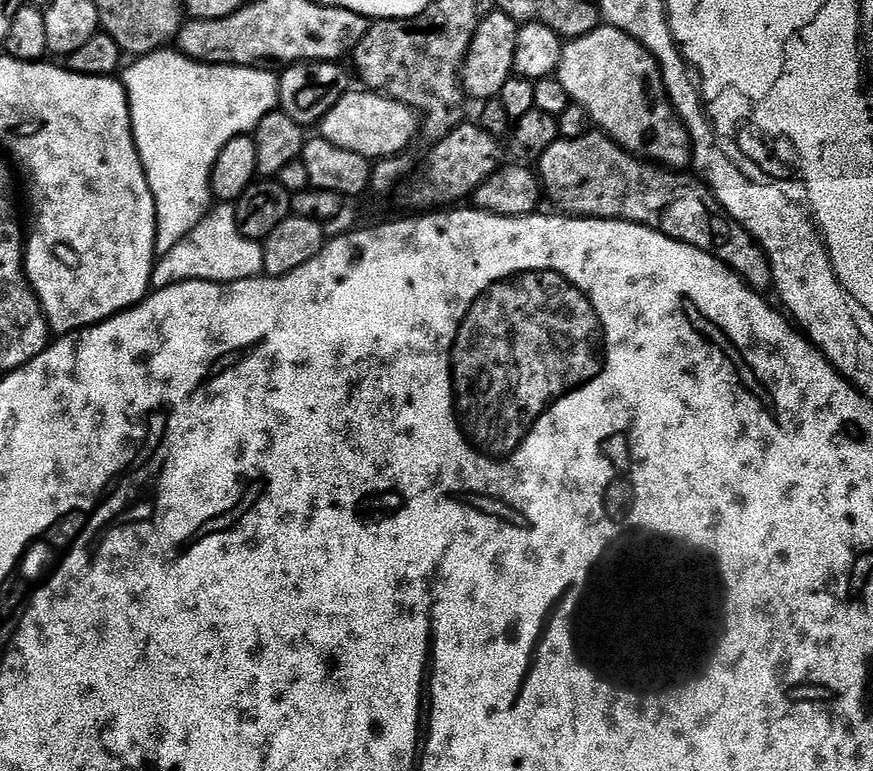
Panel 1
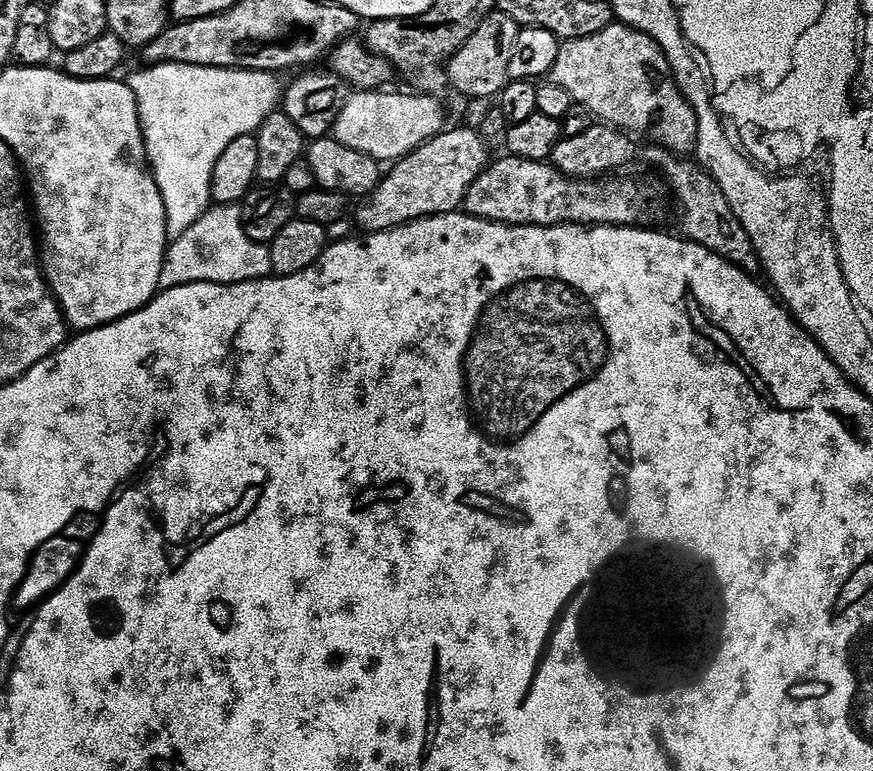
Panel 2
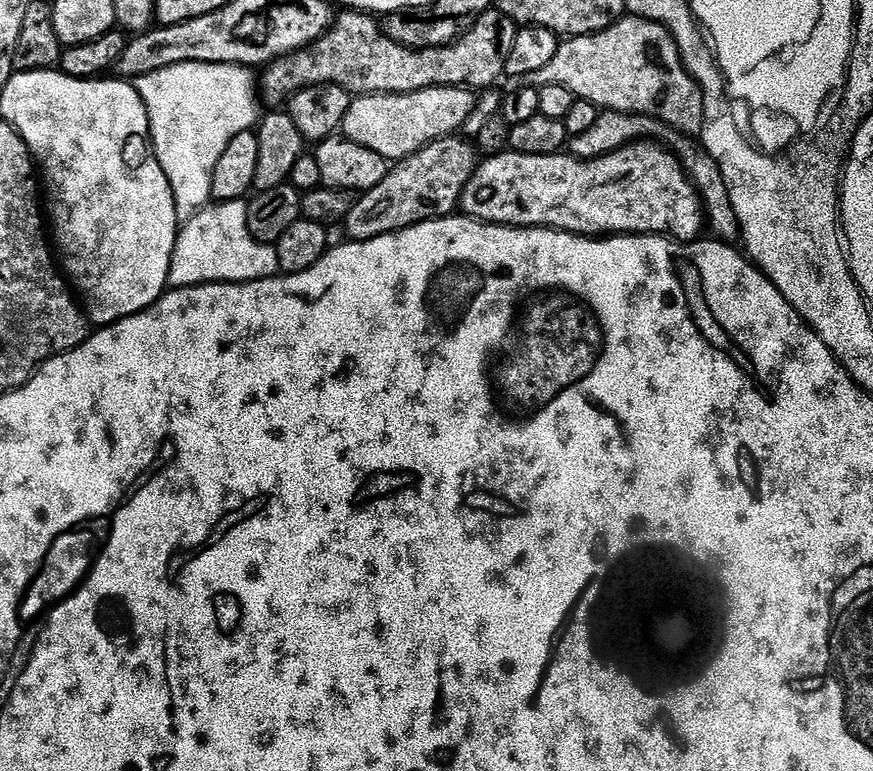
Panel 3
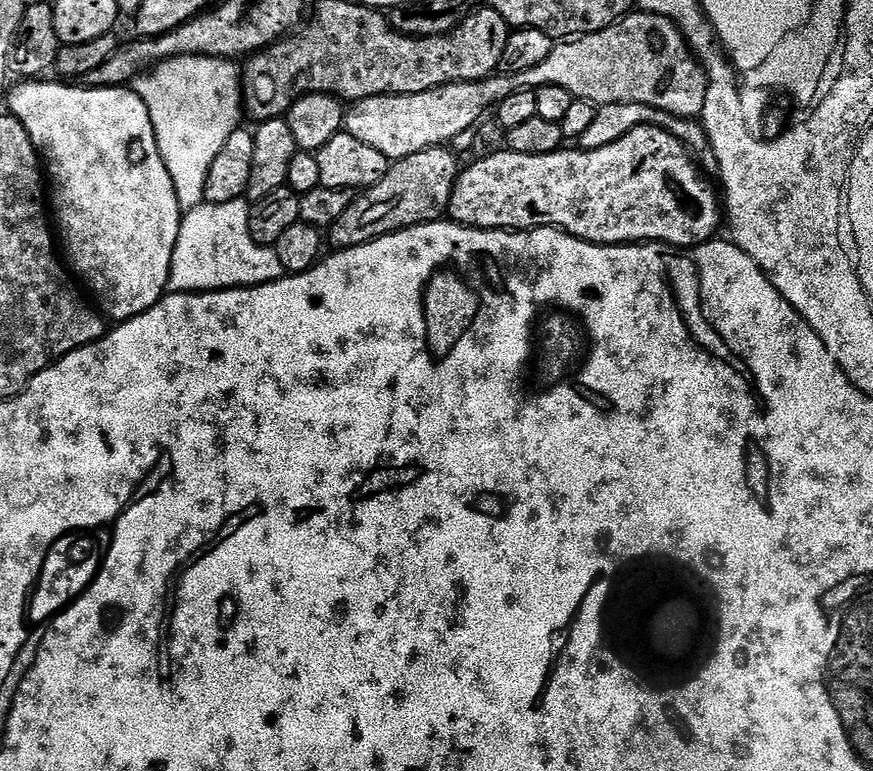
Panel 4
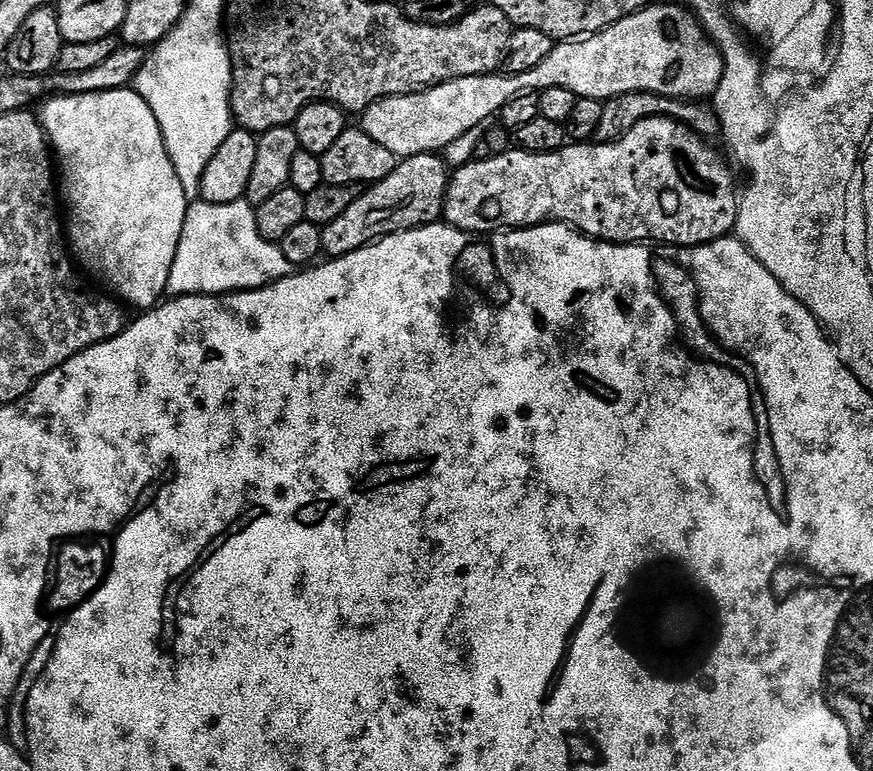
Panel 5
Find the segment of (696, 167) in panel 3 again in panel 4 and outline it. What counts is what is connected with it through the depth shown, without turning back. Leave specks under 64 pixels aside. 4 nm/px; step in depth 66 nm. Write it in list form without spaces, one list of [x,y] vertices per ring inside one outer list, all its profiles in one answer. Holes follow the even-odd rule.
[[[645,104],[599,105],[596,109],[594,122],[590,122],[590,126],[580,135],[578,144],[585,152],[598,150],[602,146],[610,146],[614,142],[618,142],[618,138],[630,134],[630,130],[634,130],[638,126],[654,126],[658,130],[666,130],[666,134],[670,134],[682,142],[684,149],[690,153],[693,160],[696,161],[697,165],[699,165],[705,173],[719,173],[720,163],[714,154],[714,150],[710,146],[704,125],[699,119],[686,116],[675,116],[669,112],[663,112],[662,110],[651,108]]]

